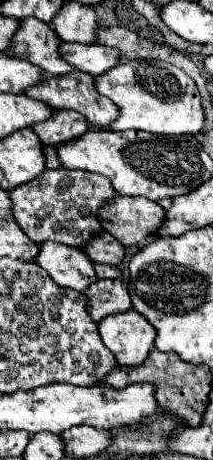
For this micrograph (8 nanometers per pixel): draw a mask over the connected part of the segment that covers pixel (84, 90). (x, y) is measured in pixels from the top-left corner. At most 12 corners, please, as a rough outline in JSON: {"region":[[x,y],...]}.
{"region":[[72,70],[72,88],[44,76],[24,94],[52,110],[76,110],[108,126],[118,106],[96,92],[90,74]]}

